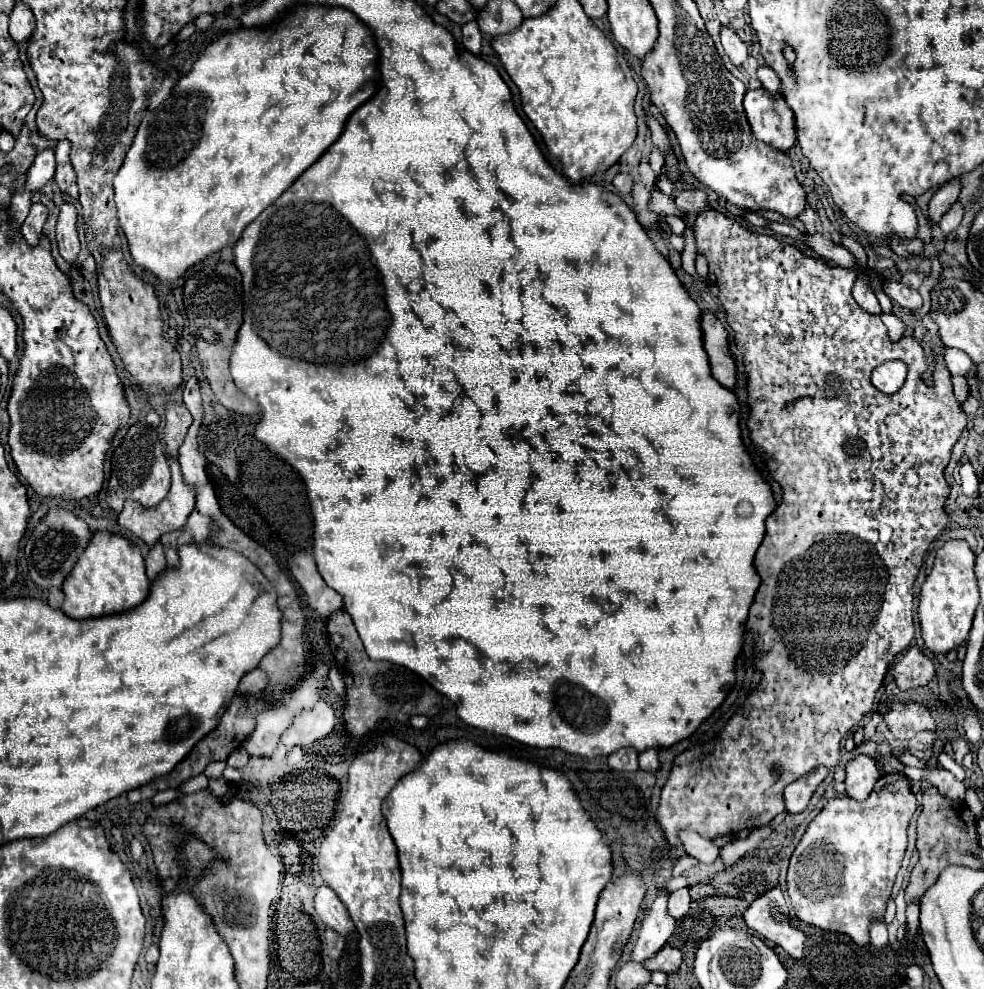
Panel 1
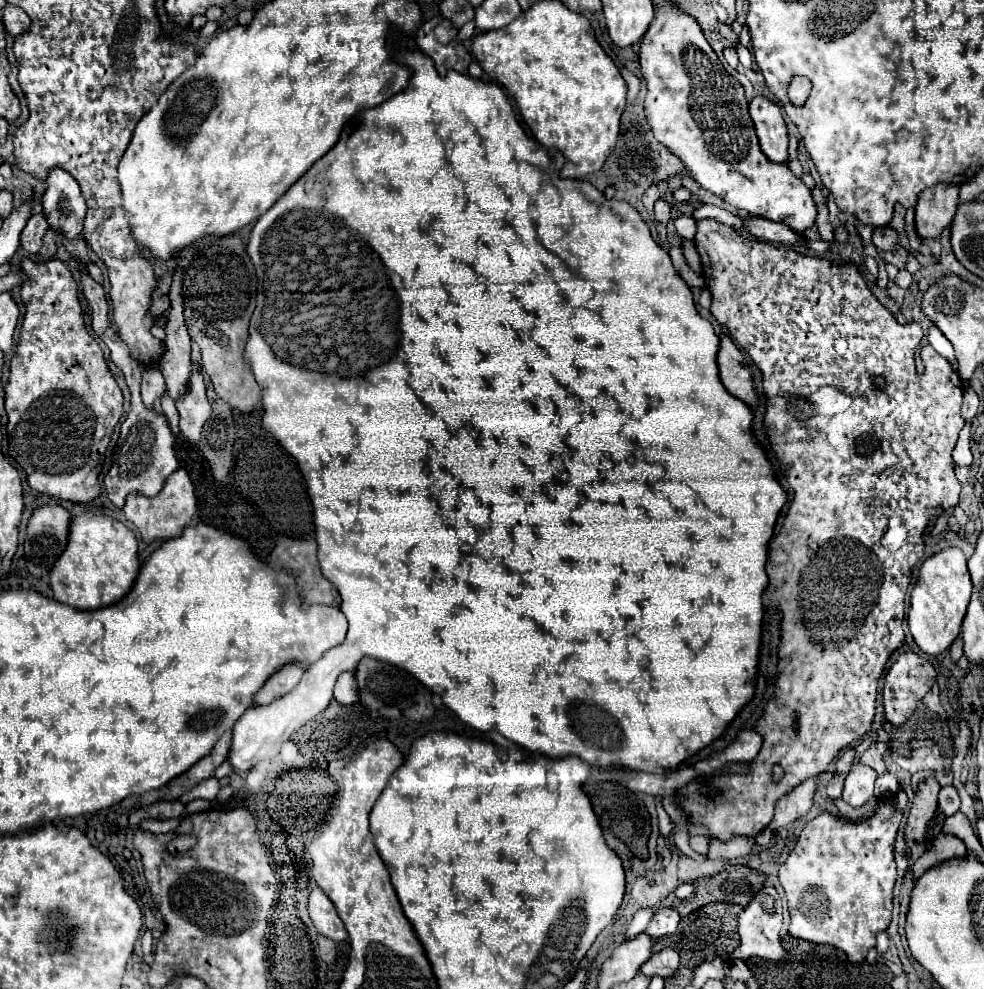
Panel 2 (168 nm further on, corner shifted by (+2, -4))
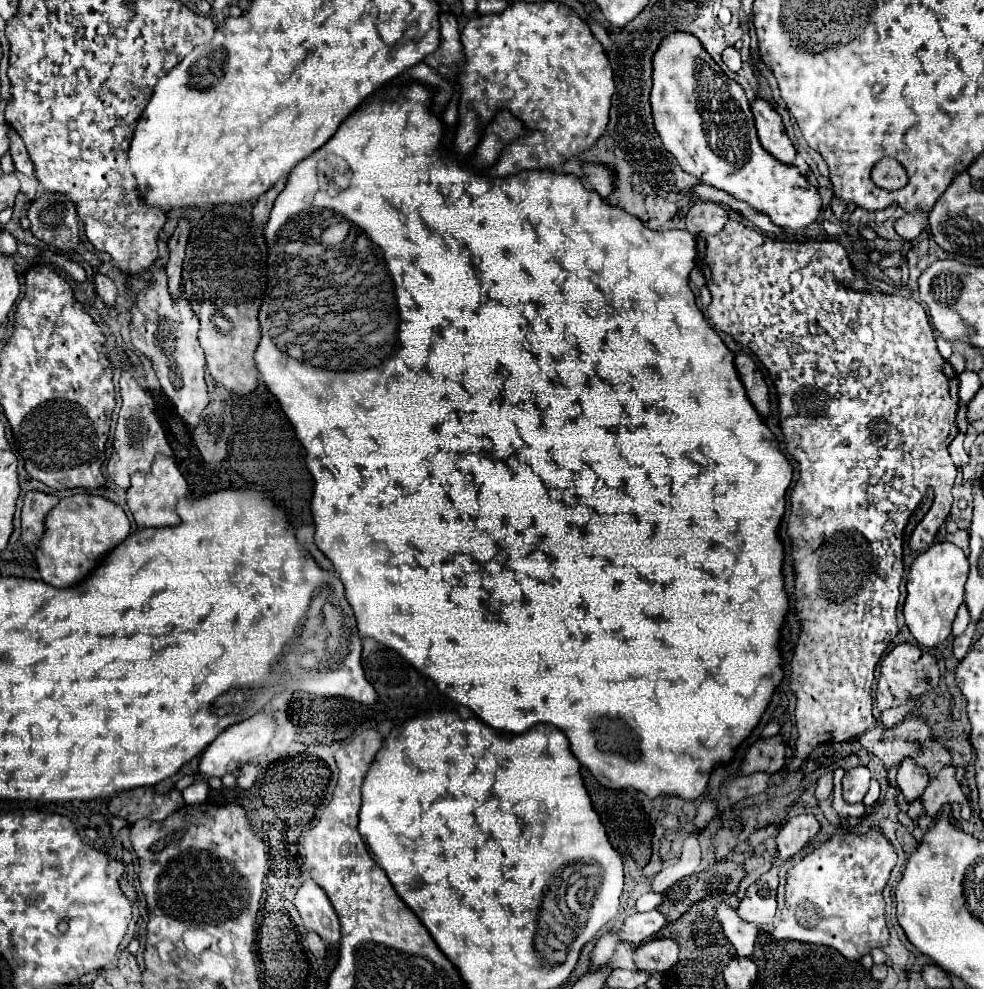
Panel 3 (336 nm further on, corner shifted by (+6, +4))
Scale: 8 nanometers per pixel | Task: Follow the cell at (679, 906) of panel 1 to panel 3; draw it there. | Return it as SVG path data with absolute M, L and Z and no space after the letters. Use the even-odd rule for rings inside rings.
M650 910L650 912L634 912L630 914L620 928L620 942L634 942L640 944L644 940L648 940L650 936L654 936L662 926L664 926L664 914L660 914L658 910Z

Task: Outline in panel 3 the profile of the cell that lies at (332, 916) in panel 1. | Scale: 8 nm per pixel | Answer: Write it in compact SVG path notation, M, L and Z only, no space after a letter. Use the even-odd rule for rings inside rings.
M306 880L298 888L298 902L298 912L304 926L308 930L314 930L324 942L336 944L340 940L340 924L326 892L314 880Z

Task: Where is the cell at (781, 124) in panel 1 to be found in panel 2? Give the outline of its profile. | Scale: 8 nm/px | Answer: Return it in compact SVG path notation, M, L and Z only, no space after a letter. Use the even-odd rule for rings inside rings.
M756 96L750 102L750 116L760 140L762 152L772 162L786 162L788 156L788 128L780 108L766 96Z

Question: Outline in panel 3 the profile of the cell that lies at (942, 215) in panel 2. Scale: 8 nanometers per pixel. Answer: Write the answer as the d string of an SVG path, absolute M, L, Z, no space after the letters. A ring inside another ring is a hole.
M920 212L920 214L904 214L894 228L900 238L910 242L916 240L926 226L928 226L928 212Z

